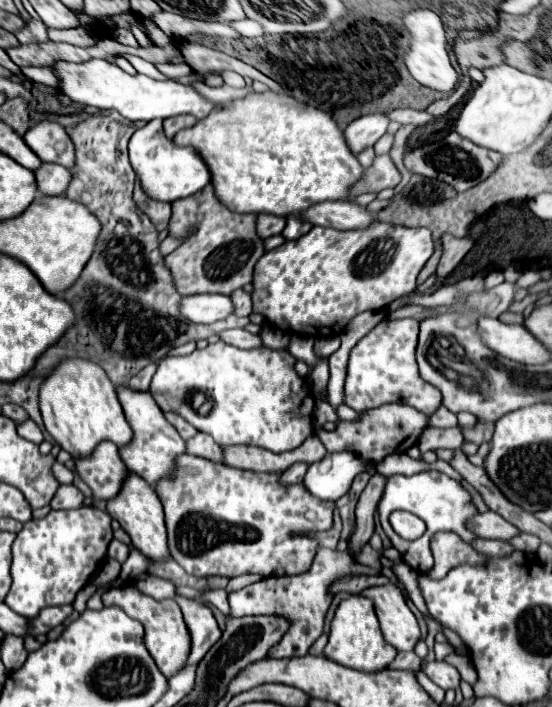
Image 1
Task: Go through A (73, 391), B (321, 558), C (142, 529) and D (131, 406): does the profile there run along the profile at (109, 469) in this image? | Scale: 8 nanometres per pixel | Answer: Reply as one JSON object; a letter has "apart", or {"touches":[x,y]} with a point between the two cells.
{"A":{"touches":[96,445]},"B":"apart","C":{"touches":[119,488]},"D":{"touches":[122,459]}}

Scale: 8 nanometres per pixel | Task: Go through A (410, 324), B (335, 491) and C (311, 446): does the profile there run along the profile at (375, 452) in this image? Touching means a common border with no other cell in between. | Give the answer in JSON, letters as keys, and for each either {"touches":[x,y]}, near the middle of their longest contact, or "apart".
{"A":{"touches":[399,403]},"B":{"touches":[356,454]},"C":{"touches":[321,442]}}

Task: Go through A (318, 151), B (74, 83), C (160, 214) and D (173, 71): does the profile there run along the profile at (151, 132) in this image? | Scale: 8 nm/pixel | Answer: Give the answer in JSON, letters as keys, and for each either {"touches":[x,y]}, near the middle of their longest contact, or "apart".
{"A":{"touches":[198,154]},"B":{"touches":[153,119]},"C":{"touches":[150,197]},"D":"apart"}

